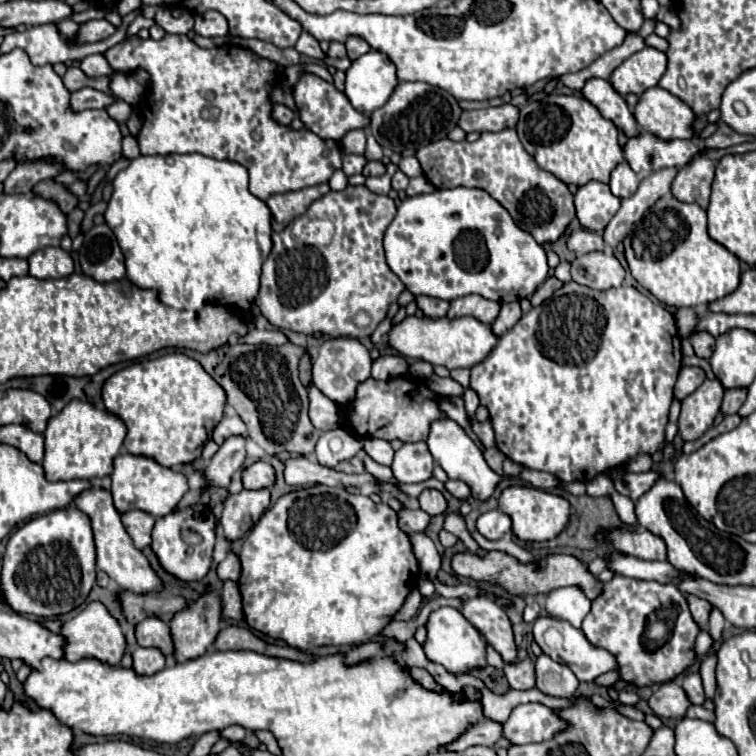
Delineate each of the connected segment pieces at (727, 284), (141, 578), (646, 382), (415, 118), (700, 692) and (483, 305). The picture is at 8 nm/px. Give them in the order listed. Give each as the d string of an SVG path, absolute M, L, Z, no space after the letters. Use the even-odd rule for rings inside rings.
M672 195L658 199L624 239L624 253L632 277L660 303L670 307L702 307L730 295L740 283L740 261L726 247L710 239L706 231L706 211L698 203L682 203Z
M98 487L82 491L76 497L76 507L80 511L84 511L92 521L94 541L96 541L96 555L98 555L96 557L98 569L102 569L110 579L114 579L118 583L118 587L122 587L126 591L134 591L134 593L140 593L140 595L150 595L150 593L160 593L164 589L160 577L150 567L144 553L134 547L132 539L124 531L124 525L120 521L120 513L114 509L112 495L108 491L98 489Z
M568 281L562 289L558 289L550 299L546 299L542 305L532 307L528 313L522 315L522 319L500 337L498 347L492 349L492 353L478 363L470 373L470 389L478 393L480 405L484 405L490 413L490 423L496 433L496 447L514 463L520 463L528 469L546 471L558 477L560 481L582 481L588 483L596 475L618 467L626 463L628 459L648 453L654 455L664 447L664 427L668 423L668 409L674 399L674 383L678 377L678 371L682 367L682 351L680 351L680 335L676 329L674 315L668 313L660 303L648 299L634 287L616 287L608 291L596 291L586 285Z
M402 81L394 89L392 97L382 109L376 109L370 113L370 131L374 139L384 147L384 151L416 151L418 147L424 147L426 143L434 143L440 139L446 139L448 133L458 125L458 119L462 115L462 109L458 101L446 93L444 89L432 87L422 81Z
M690 673L684 677L682 681L682 687L690 699L692 705L702 705L704 703L704 689L702 689L702 679L700 679L700 673Z
M466 295L460 299L450 301L450 311L448 311L448 319L456 319L456 317L476 317L478 321L490 325L500 313L500 305L496 301L484 299L482 295Z

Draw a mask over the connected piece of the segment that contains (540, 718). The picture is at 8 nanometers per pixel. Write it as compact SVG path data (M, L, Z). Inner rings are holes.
M540 703L518 705L508 721L502 725L502 737L512 745L526 745L552 739L566 723L548 707Z

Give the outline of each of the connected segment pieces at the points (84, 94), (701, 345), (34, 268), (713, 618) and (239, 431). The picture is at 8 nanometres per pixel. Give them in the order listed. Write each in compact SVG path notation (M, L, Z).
M82 87L70 95L70 107L74 111L86 111L86 109L104 109L112 103L112 97L92 89L92 87Z
M698 331L690 337L690 343L694 347L694 353L700 359L710 359L712 351L714 351L714 337L708 331Z
M44 247L28 257L30 275L36 279L60 279L72 275L74 263L68 251L60 247Z
M714 607L714 609L712 609L712 613L710 613L710 637L714 639L714 643L718 643L718 641L720 641L722 631L724 631L724 625L726 625L724 615Z
M224 417L212 431L212 441L222 445L232 435L246 435L246 425L240 417Z

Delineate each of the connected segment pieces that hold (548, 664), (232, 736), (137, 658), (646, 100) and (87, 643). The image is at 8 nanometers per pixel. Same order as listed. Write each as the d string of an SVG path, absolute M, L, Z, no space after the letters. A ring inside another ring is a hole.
M540 655L536 659L536 687L552 697L572 697L576 695L578 679L564 663Z
M230 725L222 731L222 737L228 739L228 741L242 741L246 737L246 729L238 727L238 725Z
M138 647L134 653L134 671L138 675L154 675L166 667L166 657L156 647Z
M652 87L640 95L634 117L642 131L650 131L650 135L658 135L658 139L694 137L694 111L660 87Z
M88 603L76 617L68 619L60 627L60 635L64 637L64 657L70 661L80 661L84 657L94 657L110 665L118 665L126 651L126 641L118 621L106 611L102 603Z

